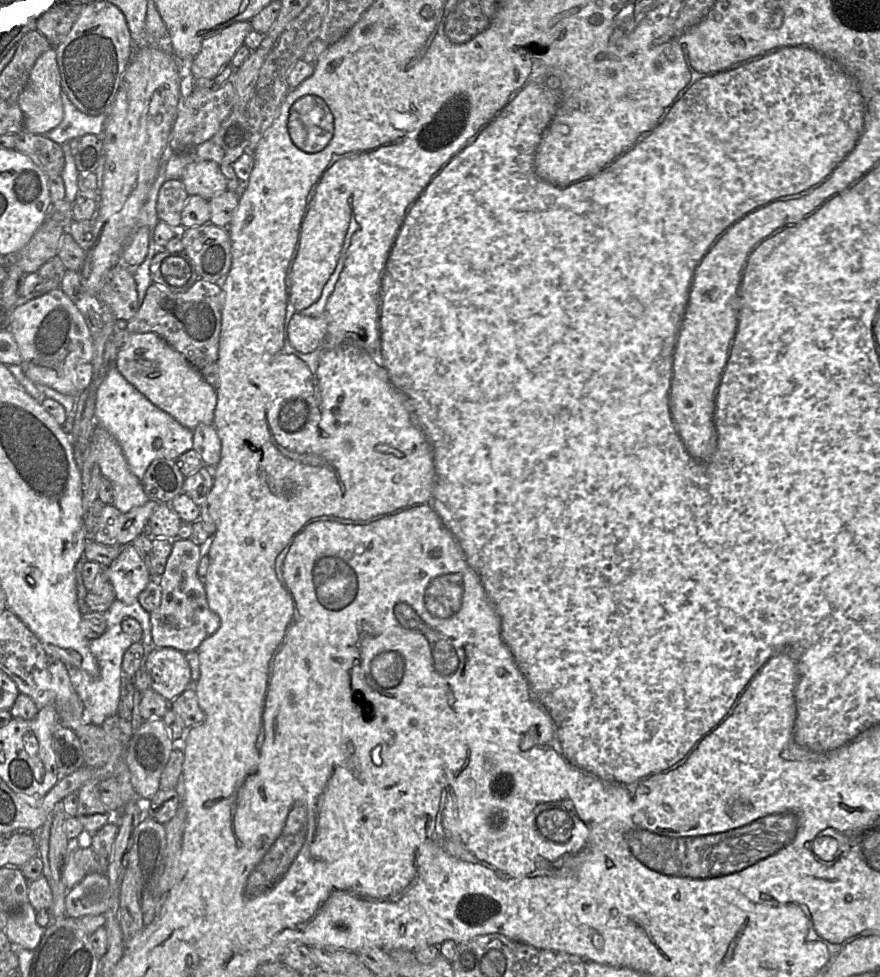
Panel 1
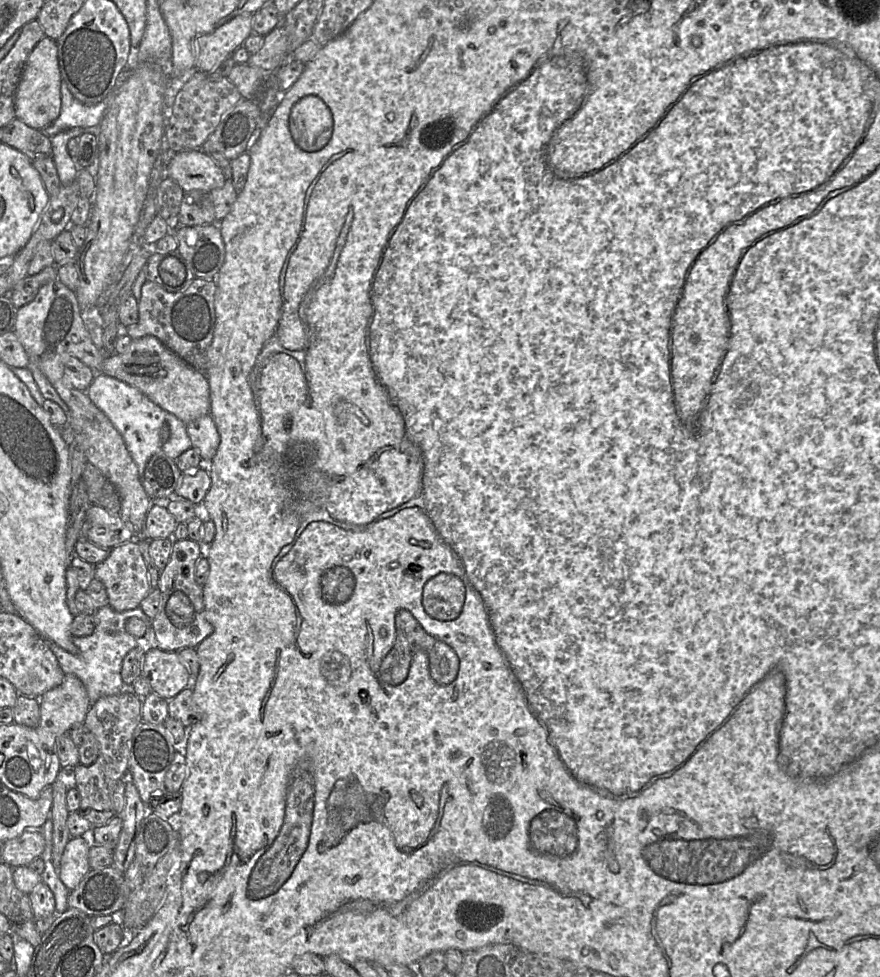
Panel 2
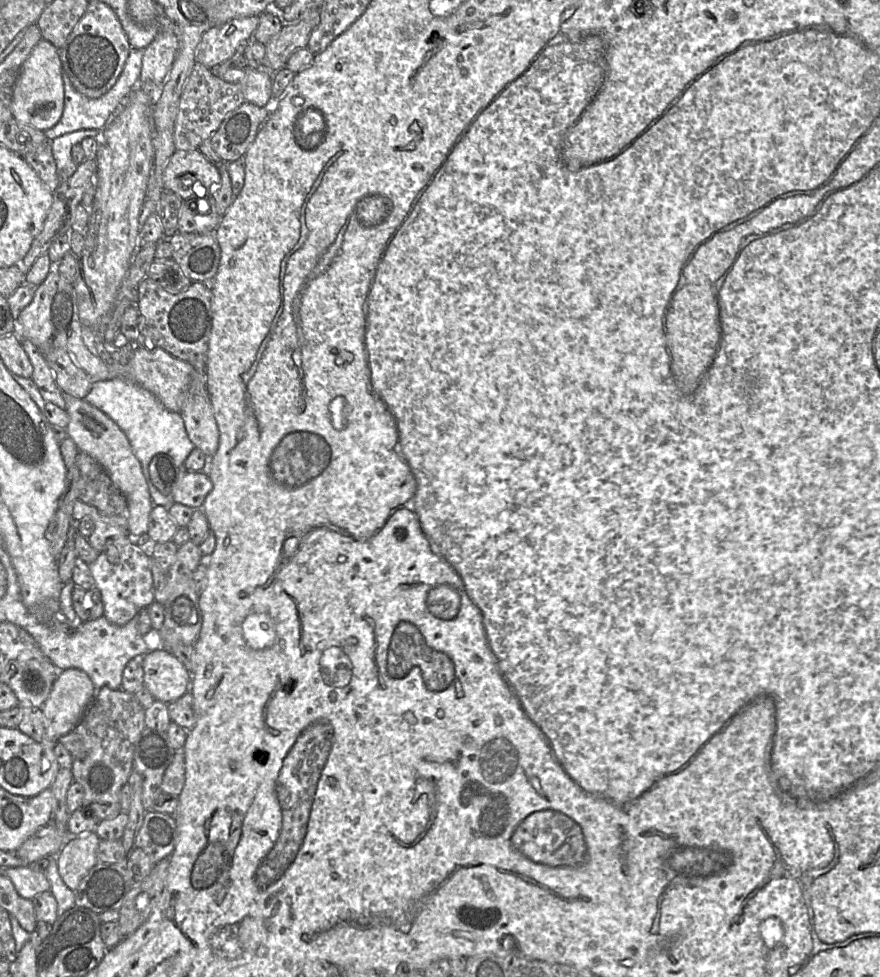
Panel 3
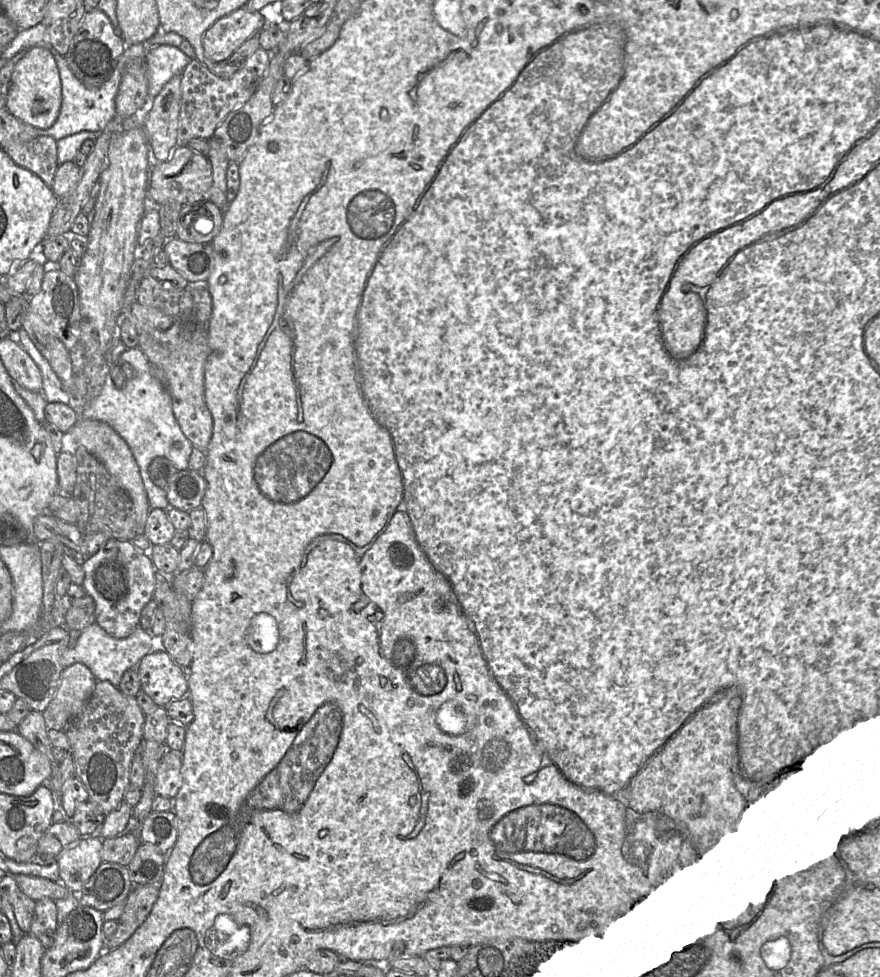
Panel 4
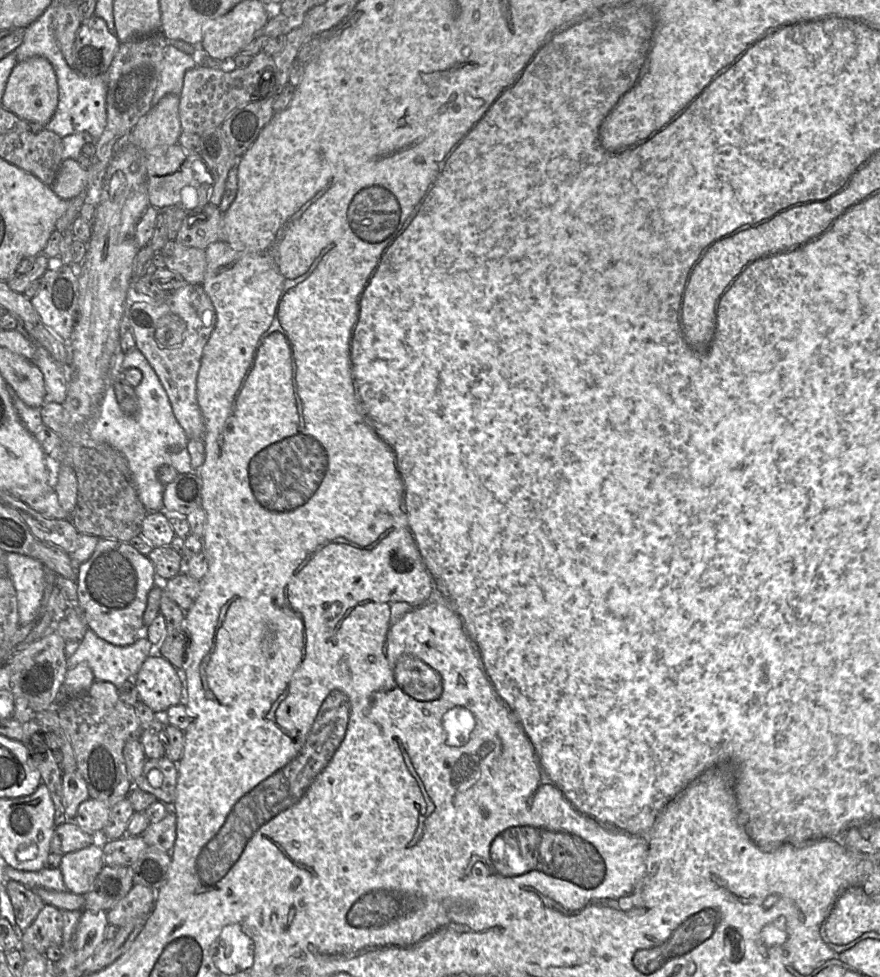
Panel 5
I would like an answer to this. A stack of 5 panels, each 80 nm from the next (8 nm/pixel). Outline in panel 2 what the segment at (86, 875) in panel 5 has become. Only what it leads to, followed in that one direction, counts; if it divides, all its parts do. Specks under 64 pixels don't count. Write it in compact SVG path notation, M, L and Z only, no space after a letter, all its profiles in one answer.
M72 837L67 842L60 864L60 879L70 891L91 869L88 862L90 847L82 837Z

